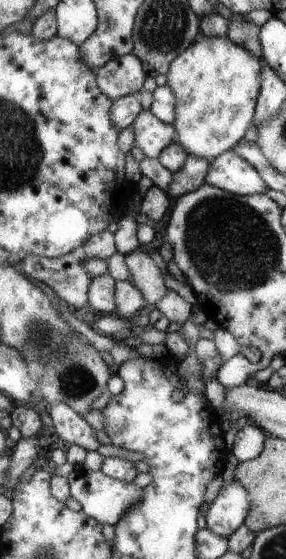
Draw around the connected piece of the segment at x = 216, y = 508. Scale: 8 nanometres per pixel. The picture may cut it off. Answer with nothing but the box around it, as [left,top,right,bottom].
[206,480,250,538]

